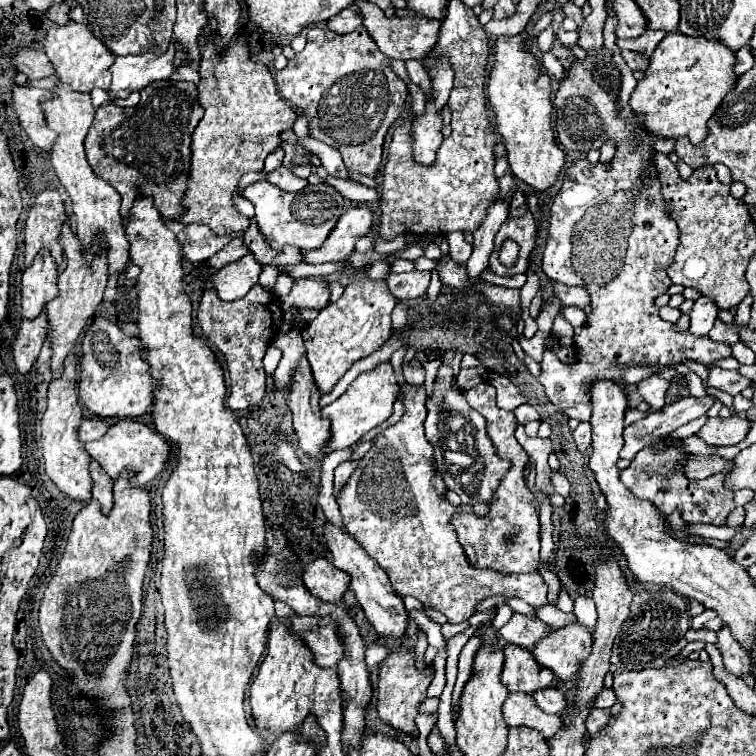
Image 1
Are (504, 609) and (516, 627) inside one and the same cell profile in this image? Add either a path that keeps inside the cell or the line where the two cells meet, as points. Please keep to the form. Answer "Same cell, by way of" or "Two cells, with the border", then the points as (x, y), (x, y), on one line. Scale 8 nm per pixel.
Two cells, with the border (498, 633), (499, 630), (502, 629), (502, 627), (504, 627), (504, 625), (506, 625), (508, 621), (510, 621), (510, 617), (512, 617), (514, 613)

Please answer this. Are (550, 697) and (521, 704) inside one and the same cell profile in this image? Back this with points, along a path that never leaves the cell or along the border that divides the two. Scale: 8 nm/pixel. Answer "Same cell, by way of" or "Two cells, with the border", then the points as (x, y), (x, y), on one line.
Two cells, with the border (531, 694), (533, 704), (536, 704), (542, 711), (545, 711), (547, 714), (550, 715), (561, 716)

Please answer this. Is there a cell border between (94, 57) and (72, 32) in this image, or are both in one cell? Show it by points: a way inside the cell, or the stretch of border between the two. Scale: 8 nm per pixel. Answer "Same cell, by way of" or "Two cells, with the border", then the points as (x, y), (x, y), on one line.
Same cell, by way of (77, 51)

